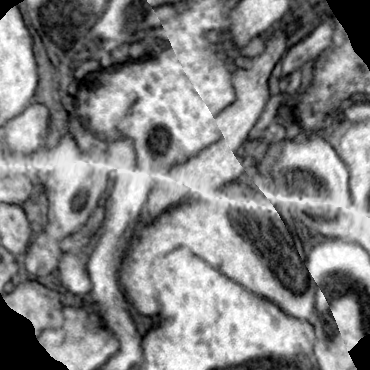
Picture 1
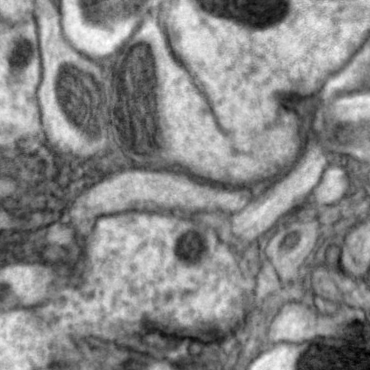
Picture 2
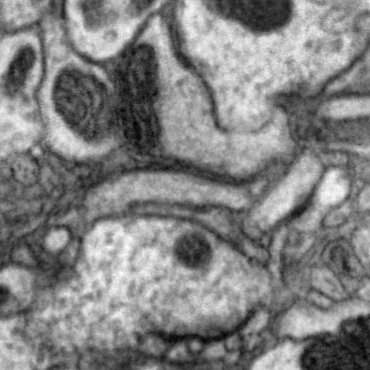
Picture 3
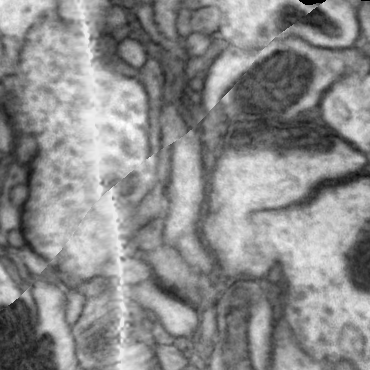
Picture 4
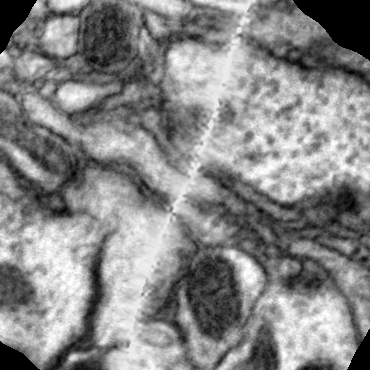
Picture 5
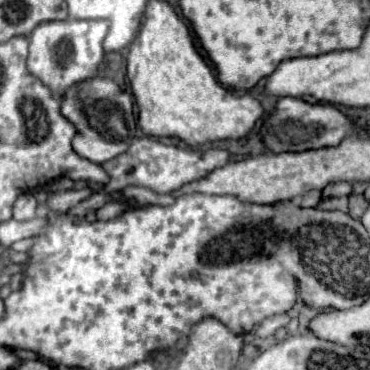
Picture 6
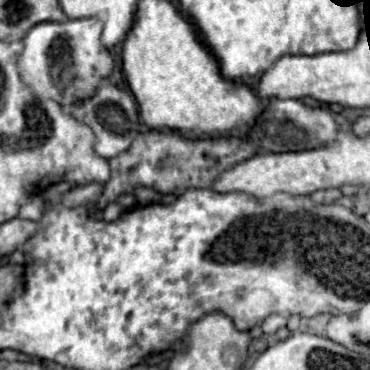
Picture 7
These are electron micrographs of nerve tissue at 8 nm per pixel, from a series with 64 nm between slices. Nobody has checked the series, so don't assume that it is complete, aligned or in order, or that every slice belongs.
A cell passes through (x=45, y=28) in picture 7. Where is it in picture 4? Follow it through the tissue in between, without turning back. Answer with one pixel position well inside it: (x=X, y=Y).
(x=366, y=65)

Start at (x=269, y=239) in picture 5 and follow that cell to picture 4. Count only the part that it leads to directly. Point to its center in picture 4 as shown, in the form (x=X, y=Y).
(x=195, y=66)

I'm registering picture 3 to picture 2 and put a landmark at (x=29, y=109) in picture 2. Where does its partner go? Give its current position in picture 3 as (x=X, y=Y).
(x=25, y=109)

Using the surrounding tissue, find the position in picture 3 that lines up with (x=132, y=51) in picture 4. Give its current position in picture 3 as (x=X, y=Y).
(x=55, y=240)

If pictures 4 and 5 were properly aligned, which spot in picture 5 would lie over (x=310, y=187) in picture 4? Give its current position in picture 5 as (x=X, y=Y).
(x=108, y=283)

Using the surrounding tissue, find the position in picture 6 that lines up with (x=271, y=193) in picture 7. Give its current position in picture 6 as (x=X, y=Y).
(x=269, y=194)

